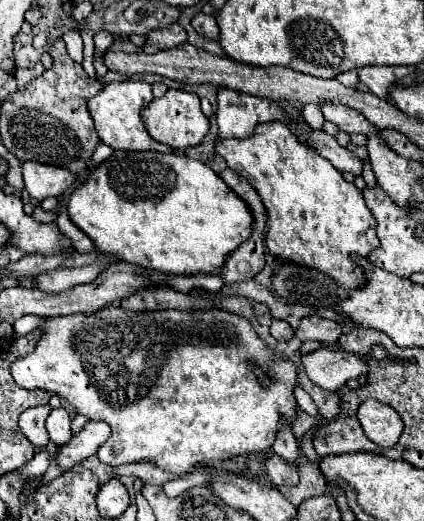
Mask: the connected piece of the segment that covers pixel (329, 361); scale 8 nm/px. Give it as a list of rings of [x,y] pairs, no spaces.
[[[319,348],[301,356],[309,380],[327,392],[339,390],[349,378],[367,374],[367,362],[359,360],[359,354],[345,350]]]

